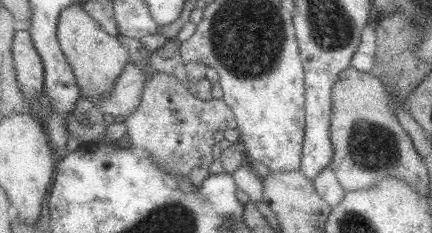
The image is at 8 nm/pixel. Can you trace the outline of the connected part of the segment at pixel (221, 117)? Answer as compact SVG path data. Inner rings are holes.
M152 71L151 73L150 78L146 80L146 86L142 89L140 104L133 113L126 116L124 122L127 128L126 134L133 148L152 158L163 171L170 173L176 182L180 182L180 184L186 182L186 184L200 187L210 176L208 168L218 153L218 142L214 139L214 133L226 129L238 130L235 114L222 98L213 98L209 101L198 99L191 89L180 83L178 78L160 71Z

